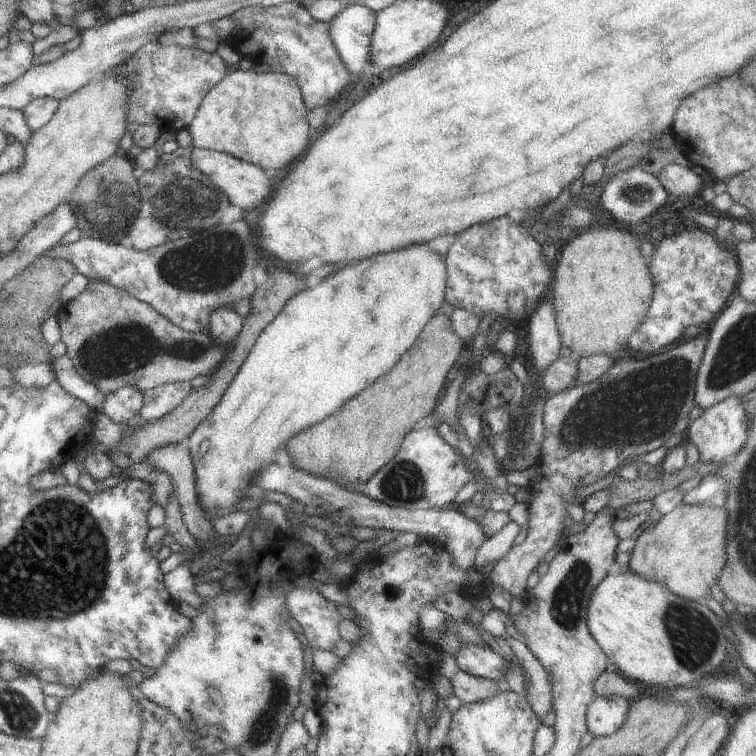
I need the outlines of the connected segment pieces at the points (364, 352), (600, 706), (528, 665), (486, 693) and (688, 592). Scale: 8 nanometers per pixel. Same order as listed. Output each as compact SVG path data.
M411 244L387 254L375 254L357 262L349 262L337 272L329 274L323 282L319 282L313 288L305 288L298 291L284 306L283 309L269 322L268 326L259 334L259 337L249 350L247 357L243 360L238 372L233 376L231 383L227 386L225 393L221 396L219 403L209 412L209 415L198 425L193 433L184 440L185 448L190 455L192 468L194 471L194 488L198 495L198 500L204 508L206 518L208 515L221 517L235 510L234 505L243 498L242 492L250 486L252 476L265 463L271 463L276 460L276 453L283 448L292 435L299 430L305 429L314 423L324 420L338 410L349 398L356 396L361 390L364 390L373 380L376 380L381 374L384 374L391 366L394 366L405 350L408 350L415 340L420 336L421 328L427 324L427 320L443 308L444 291L446 282L446 267L444 256L429 250L421 244Z
M621 696L595 697L587 706L584 722L593 737L611 735L625 721L630 701Z
M505 634L503 639L513 652L513 657L519 661L521 668L523 668L523 675L528 680L527 688L525 688L525 700L530 705L540 725L543 725L541 718L547 714L550 706L552 706L551 685L547 680L548 674L538 659L529 651L523 639L513 640L508 634Z
M457 670L448 681L452 696L455 696L461 703L488 700L506 689L505 683L501 685L497 681L481 679L461 670Z
M680 503L675 509L663 514L653 526L635 534L635 545L627 563L630 572L649 579L656 579L676 596L697 601L710 595L710 587L716 582L725 563L727 514L723 506L705 507Z

